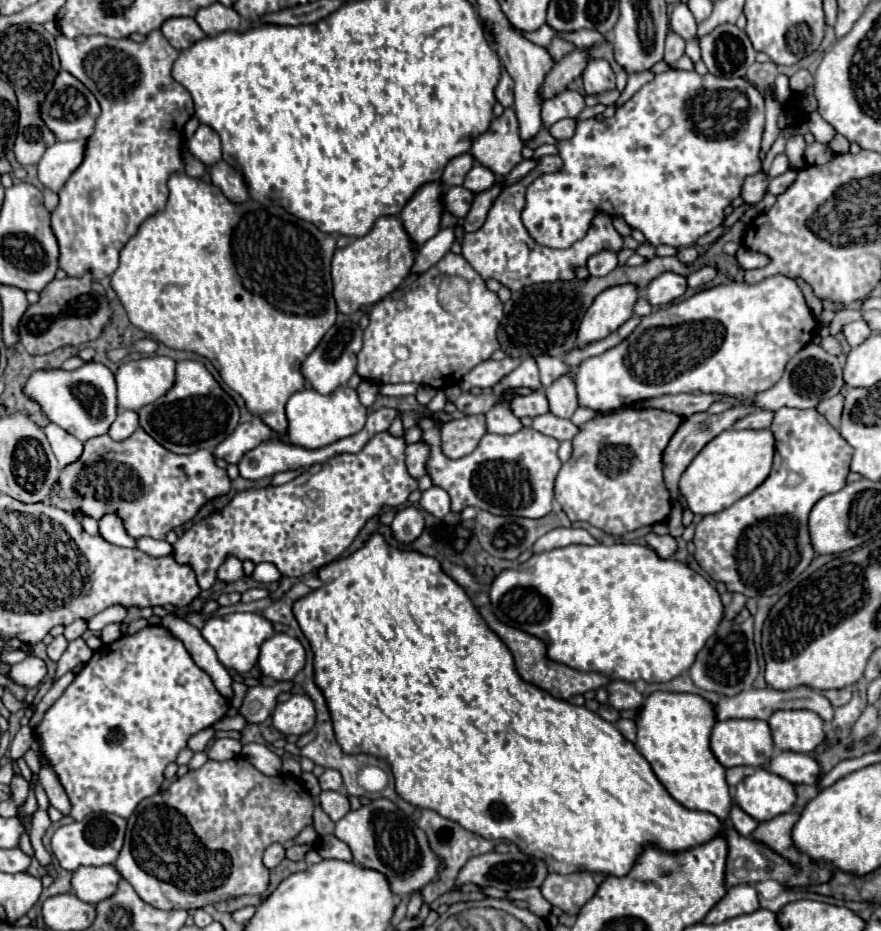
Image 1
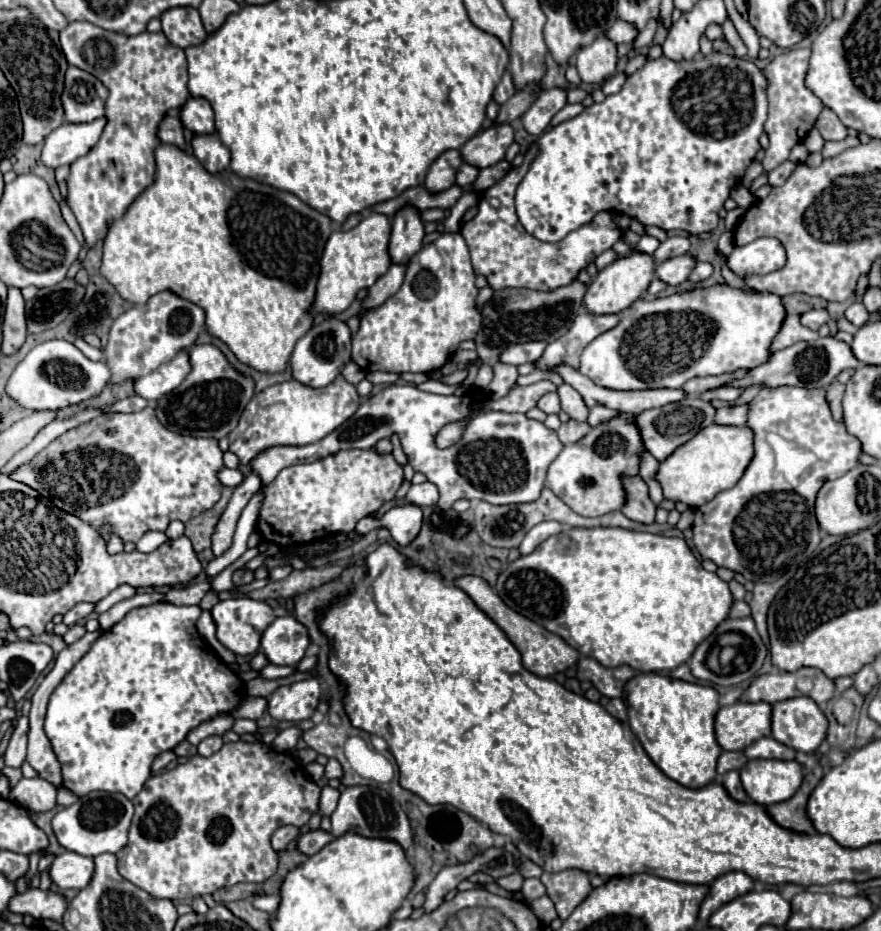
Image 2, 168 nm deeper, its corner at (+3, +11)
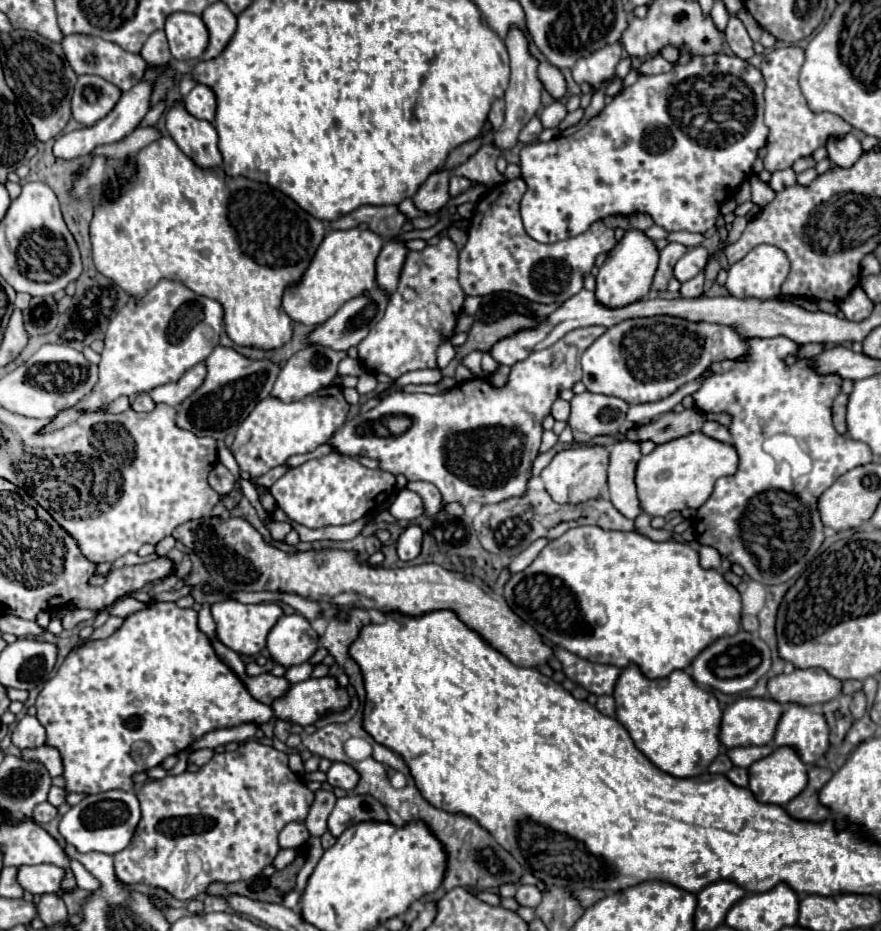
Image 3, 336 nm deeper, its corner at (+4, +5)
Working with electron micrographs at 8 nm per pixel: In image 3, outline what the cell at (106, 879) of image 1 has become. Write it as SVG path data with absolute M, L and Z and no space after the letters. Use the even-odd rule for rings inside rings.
M37 864L37 866L19 866L17 868L17 882L23 886L23 890L31 894L47 894L47 892L59 892L61 878L65 876L65 870L53 866L53 864Z

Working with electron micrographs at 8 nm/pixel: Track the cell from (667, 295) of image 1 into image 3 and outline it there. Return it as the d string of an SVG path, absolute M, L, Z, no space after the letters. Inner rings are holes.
M695 246L691 250L685 252L685 256L675 264L675 278L679 282L687 282L693 276L697 276L699 272L703 272L705 264L709 260L709 252L703 246Z

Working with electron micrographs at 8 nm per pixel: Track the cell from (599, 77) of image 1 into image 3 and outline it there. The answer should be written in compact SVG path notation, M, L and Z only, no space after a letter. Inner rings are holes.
M613 44L593 52L589 58L581 58L581 62L573 66L573 80L577 84L589 82L591 86L601 86L613 76L613 70L621 60L621 52L621 44Z

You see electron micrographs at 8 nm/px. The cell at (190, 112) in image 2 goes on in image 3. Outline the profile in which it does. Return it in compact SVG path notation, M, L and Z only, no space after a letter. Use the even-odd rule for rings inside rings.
M197 84L185 96L185 106L187 106L187 110L195 118L203 118L203 120L209 120L211 122L215 118L215 110L217 110L215 92L209 86L205 86L205 84Z

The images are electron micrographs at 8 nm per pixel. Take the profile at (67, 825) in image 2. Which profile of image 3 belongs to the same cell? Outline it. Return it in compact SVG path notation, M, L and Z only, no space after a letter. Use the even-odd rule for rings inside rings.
M109 790L101 794L91 794L83 798L79 804L71 806L71 810L59 822L59 832L79 852L95 850L103 854L117 854L125 846L129 846L139 820L141 820L141 808L135 792Z

